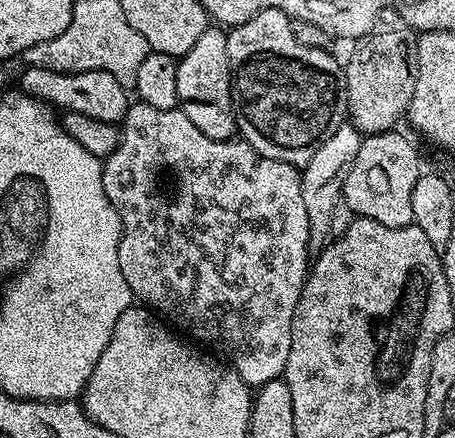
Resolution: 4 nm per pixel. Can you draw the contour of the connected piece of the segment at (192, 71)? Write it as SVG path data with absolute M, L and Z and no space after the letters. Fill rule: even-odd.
M209 25L208 29L202 32L202 36L198 36L198 44L194 44L194 48L190 48L190 52L186 52L176 63L178 92L184 101L184 114L194 124L194 128L206 132L206 136L214 140L231 139L238 130L238 114L234 109L234 65L232 66L232 58L228 55L228 42L230 43L229 35L219 25Z

